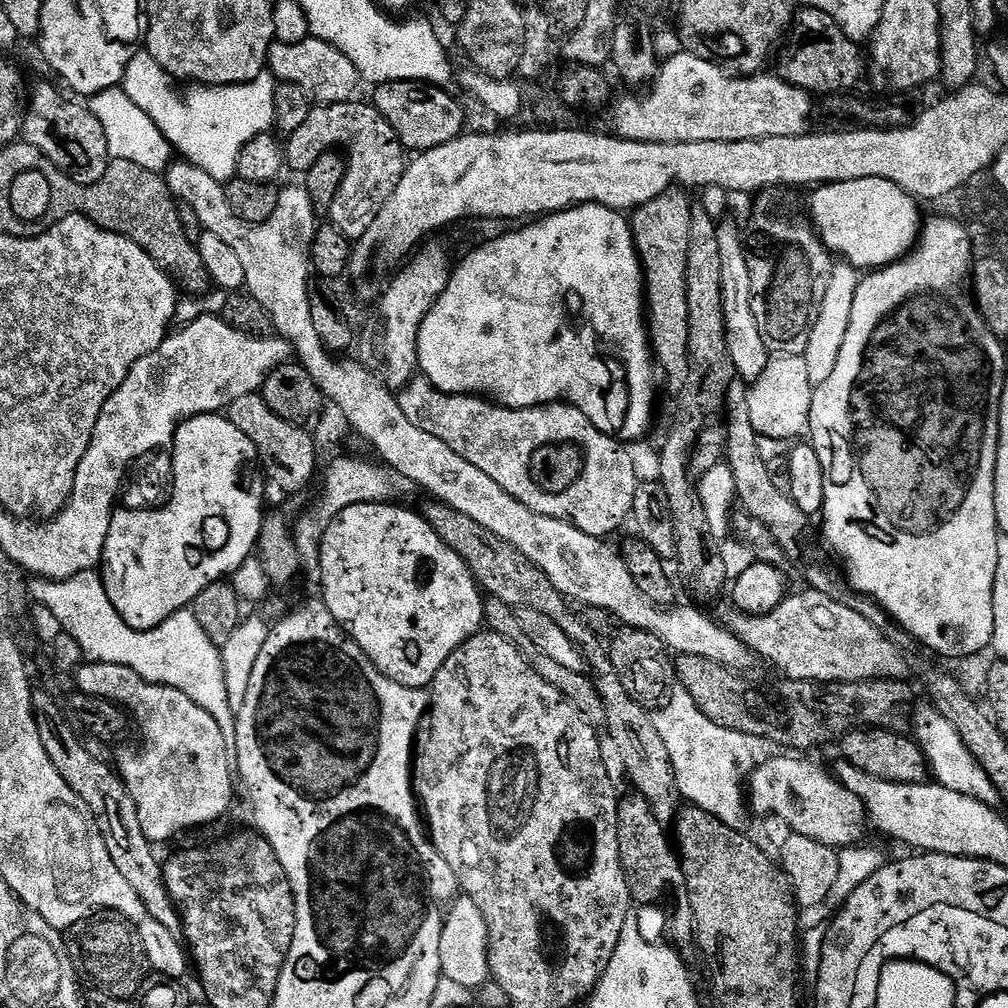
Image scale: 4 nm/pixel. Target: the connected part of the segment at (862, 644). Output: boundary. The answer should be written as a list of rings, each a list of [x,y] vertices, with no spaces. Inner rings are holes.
[[[803,590],[785,595],[781,604],[765,616],[748,616],[745,612],[733,611],[732,617],[726,621],[728,631],[732,632],[757,657],[760,656],[768,664],[773,664],[789,681],[809,680],[819,684],[841,684],[842,682],[858,682],[859,680],[898,680],[903,681],[908,672],[905,653],[899,652],[893,644],[862,614],[850,610],[850,606],[842,606],[842,602],[834,602],[821,592]]]

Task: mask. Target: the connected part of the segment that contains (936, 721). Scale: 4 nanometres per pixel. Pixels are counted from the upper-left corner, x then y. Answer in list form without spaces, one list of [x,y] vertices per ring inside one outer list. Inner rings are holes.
[[[934,706],[920,708],[916,712],[916,734],[914,740],[919,745],[920,751],[926,761],[927,771],[935,783],[940,784],[946,790],[952,790],[958,794],[964,794],[989,806],[997,803],[996,788],[990,782],[990,778],[970,754],[968,747],[958,738],[958,732]]]

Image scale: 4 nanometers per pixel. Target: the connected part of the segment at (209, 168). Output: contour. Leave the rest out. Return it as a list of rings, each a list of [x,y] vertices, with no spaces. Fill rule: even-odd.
[[[146,50],[135,53],[133,60],[126,68],[122,87],[125,94],[134,102],[134,106],[141,108],[146,115],[162,130],[162,134],[172,143],[173,149],[180,152],[185,161],[210,174],[210,178],[221,182],[227,182],[236,176],[238,158],[246,146],[256,136],[263,132],[272,132],[276,123],[274,114],[274,94],[276,93],[277,81],[271,72],[265,70],[258,78],[254,78],[245,84],[218,84],[215,86],[192,86],[185,94],[184,100],[172,89],[170,78],[158,66],[156,59]]]

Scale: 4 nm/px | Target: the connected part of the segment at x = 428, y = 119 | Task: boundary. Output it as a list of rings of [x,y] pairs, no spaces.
[[[394,80],[390,84],[381,84],[370,97],[371,103],[390,122],[400,144],[412,154],[434,150],[465,131],[464,108],[443,87],[410,80]]]

